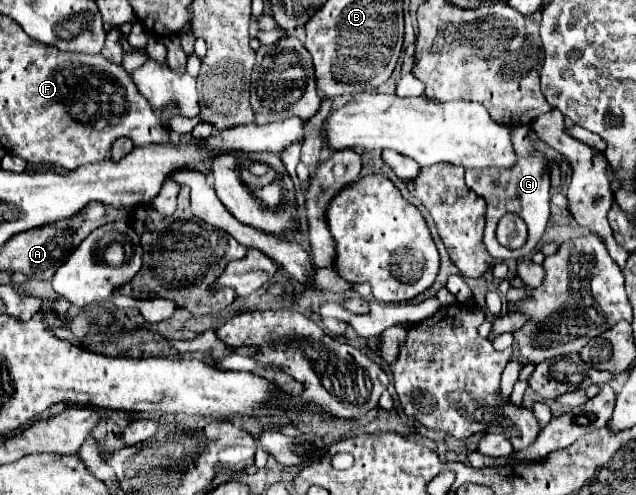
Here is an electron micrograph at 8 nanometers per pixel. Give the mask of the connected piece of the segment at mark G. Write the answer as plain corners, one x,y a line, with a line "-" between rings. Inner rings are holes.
537,152
533,158
519,158
517,164
511,170
497,170
497,168
485,168
485,170
467,170
465,172
465,182
467,186
479,194
485,202
487,202
487,226
485,226
485,248
487,252
495,258
495,262
505,262
505,260
519,260
531,254
531,250
539,244
547,220
549,220
549,188
551,188
551,180
549,180
549,170
545,166
545,156
541,152
-
513,212
519,214
527,228
529,228
529,238
525,242
523,248
519,250
509,250
503,248
497,238
495,238
495,228
497,222
503,214

